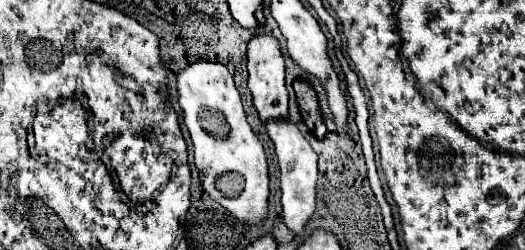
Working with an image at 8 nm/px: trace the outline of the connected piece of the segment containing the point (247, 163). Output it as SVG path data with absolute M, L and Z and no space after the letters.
M206 60L194 62L176 74L176 88L178 88L178 102L184 112L184 124L190 132L190 138L194 144L194 164L200 172L204 190L218 204L222 204L228 212L232 212L240 222L260 224L266 218L268 194L270 194L266 154L264 154L264 148L262 148L258 136L252 132L250 124L246 122L240 92L234 86L234 78L232 78L230 70L218 62L206 62Z

